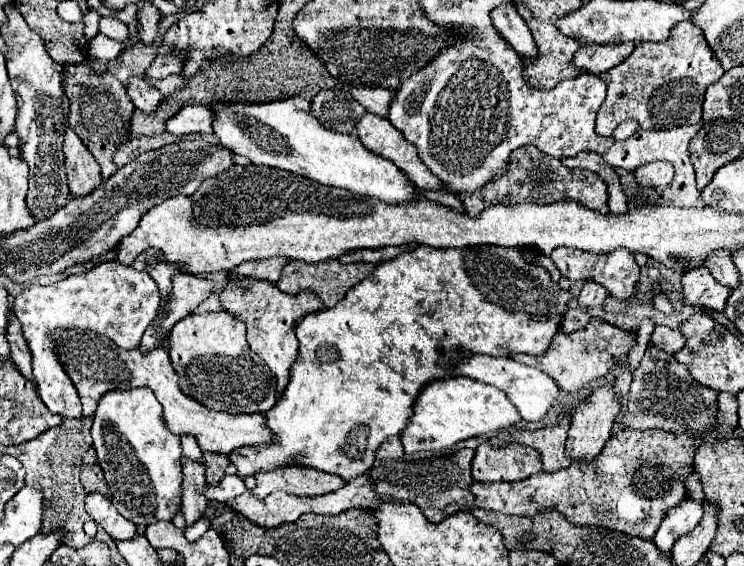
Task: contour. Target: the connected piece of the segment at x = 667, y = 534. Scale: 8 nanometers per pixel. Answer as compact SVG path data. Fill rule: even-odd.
M691 498L681 500L677 506L669 508L665 512L665 518L661 520L661 534L655 534L653 542L659 550L671 550L673 542L683 536L685 532L691 532L695 524L701 520L701 504L695 504Z

